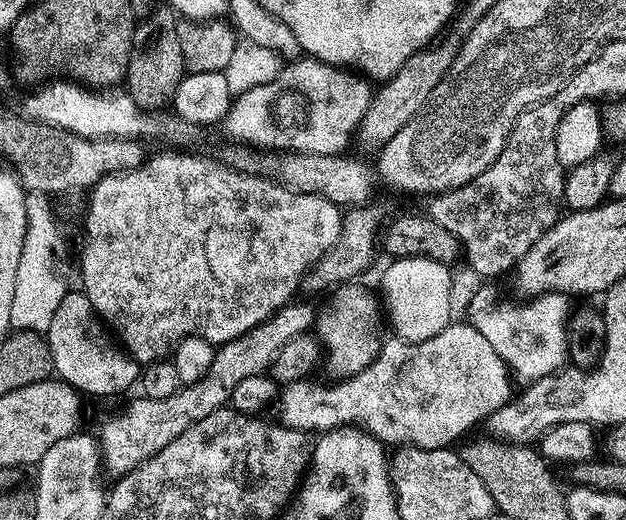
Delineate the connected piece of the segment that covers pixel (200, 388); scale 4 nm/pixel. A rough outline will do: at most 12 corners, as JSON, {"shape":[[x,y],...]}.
{"shape":[[261,327],[215,351],[172,398],[137,398],[102,428],[125,476],[263,374],[280,340]]}

